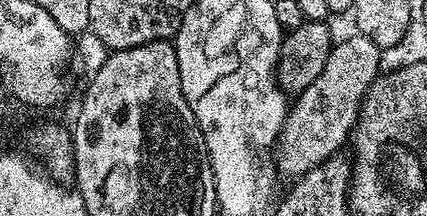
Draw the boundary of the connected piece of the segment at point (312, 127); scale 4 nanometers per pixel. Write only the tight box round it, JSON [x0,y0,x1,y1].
[275,32,382,180]

